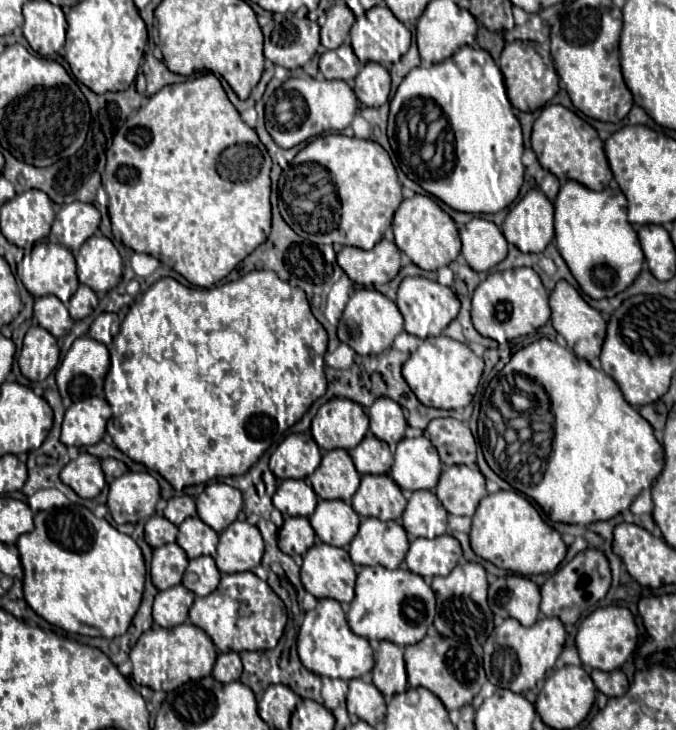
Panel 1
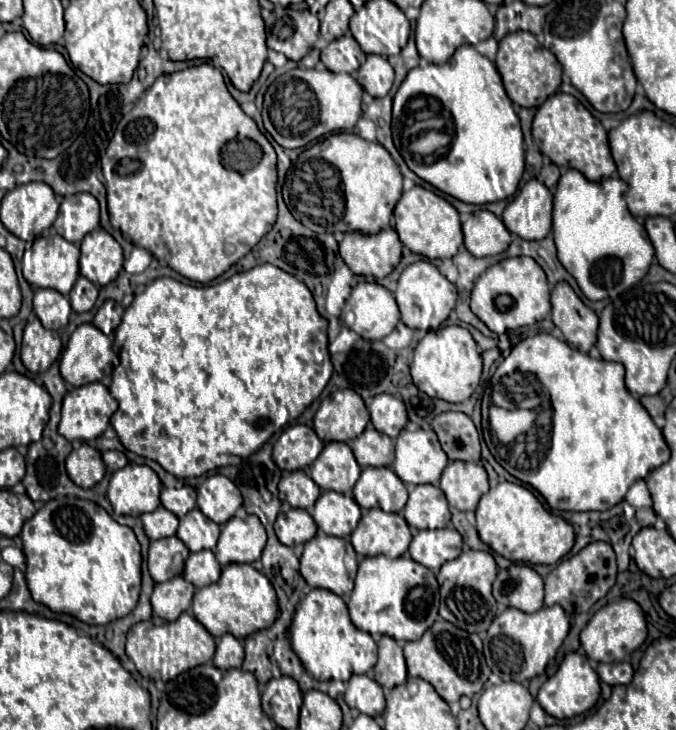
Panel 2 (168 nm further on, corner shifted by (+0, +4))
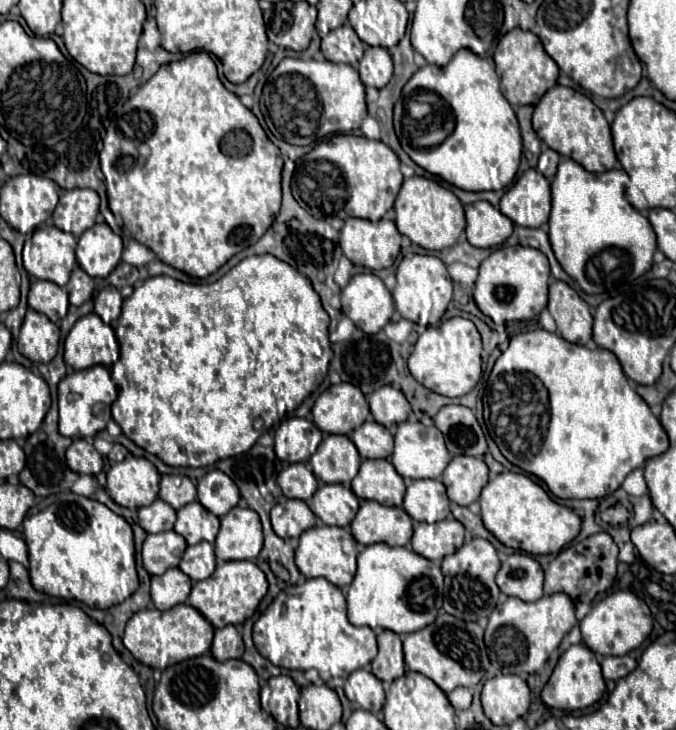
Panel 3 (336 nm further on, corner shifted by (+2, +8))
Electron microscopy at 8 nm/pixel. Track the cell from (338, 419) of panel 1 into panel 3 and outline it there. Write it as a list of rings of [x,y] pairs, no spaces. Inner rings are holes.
[[[340,383],[326,389],[314,403],[314,423],[324,433],[350,435],[370,417],[368,401],[352,383]]]

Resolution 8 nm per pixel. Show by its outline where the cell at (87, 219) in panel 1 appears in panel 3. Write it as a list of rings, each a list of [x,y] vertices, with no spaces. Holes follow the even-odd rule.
[[[92,189],[62,191],[60,201],[52,213],[54,225],[66,233],[72,233],[74,237],[80,237],[96,223],[98,205],[98,193]]]

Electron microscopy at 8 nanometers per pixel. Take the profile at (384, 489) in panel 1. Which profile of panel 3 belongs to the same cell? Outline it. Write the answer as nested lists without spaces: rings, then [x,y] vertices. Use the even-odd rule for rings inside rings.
[[[362,461],[358,475],[352,481],[352,491],[360,499],[372,499],[382,505],[402,507],[404,479],[394,465],[386,461]]]

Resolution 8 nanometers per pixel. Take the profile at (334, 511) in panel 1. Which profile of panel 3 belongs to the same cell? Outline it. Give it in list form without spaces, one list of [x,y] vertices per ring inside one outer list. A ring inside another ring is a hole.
[[[320,485],[310,509],[324,525],[348,527],[358,511],[358,497],[348,485]]]

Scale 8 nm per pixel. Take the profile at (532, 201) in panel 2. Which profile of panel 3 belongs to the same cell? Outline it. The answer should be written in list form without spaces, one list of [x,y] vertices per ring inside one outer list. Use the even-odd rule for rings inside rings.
[[[534,169],[526,171],[500,199],[500,211],[520,227],[542,227],[550,217],[550,183]]]

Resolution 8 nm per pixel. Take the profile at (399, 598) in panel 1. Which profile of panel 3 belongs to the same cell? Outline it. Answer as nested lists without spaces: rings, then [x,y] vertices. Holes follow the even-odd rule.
[[[366,545],[358,553],[358,571],[346,595],[348,621],[372,629],[390,629],[398,635],[420,631],[436,619],[442,605],[442,581],[440,567],[414,553],[410,547]]]

